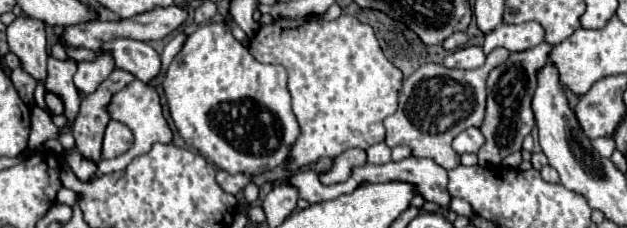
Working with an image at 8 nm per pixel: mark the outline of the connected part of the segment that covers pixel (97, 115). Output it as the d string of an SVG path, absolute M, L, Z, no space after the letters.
M114 69L110 77L92 95L82 97L80 113L72 125L72 135L76 139L76 149L84 159L94 161L94 163L102 159L100 157L102 137L110 121L106 107L112 95L118 93L122 87L126 87L130 81L134 81L134 75L122 69Z

